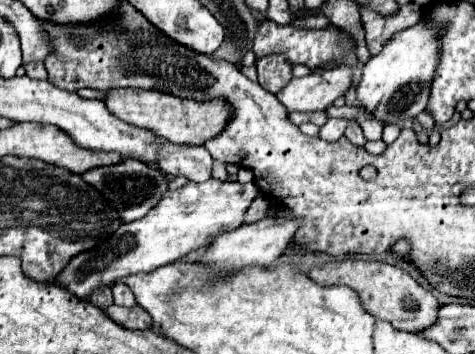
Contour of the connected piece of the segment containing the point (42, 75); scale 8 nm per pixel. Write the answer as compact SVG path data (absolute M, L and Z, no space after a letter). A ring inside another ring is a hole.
M31 62L31 64L25 64L25 70L27 70L27 76L29 76L29 78L47 80L47 70L45 70L45 64L43 64L43 62Z

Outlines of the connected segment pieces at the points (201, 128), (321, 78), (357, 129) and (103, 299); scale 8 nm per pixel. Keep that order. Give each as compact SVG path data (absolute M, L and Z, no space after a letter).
M119 88L111 90L105 100L107 108L123 122L149 128L161 138L167 138L173 144L189 144L189 146L203 146L207 140L219 136L231 120L231 106L225 100L183 100L179 96L171 96L159 90L133 90L133 88Z
M345 64L331 70L315 70L309 76L293 78L279 94L279 102L289 110L315 112L331 106L353 84L353 70Z
M355 122L355 124L349 124L347 126L347 132L345 132L345 136L355 144L355 146L365 146L365 136L363 136L363 130L361 130L361 126Z
M103 288L103 290L95 292L95 294L91 294L91 296L89 296L89 302L95 304L95 306L99 306L99 308L109 308L109 306L113 304L111 288Z

